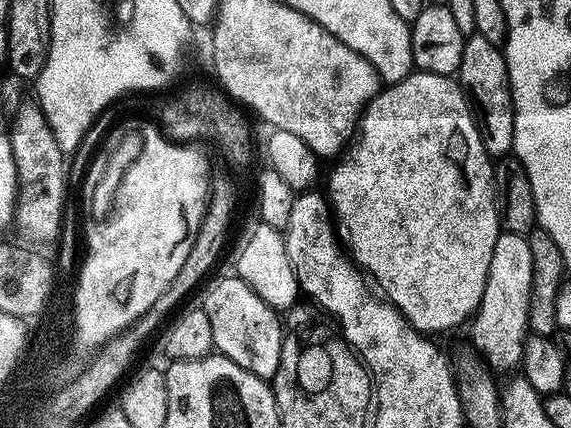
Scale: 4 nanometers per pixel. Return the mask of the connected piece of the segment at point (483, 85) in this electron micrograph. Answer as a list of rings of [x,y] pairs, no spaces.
[[[476,34],[470,35],[463,46],[459,83],[472,107],[473,119],[477,122],[477,129],[483,138],[483,146],[489,151],[490,157],[504,158],[510,155],[513,151],[513,139],[515,138],[515,106],[513,105],[513,91],[509,85],[509,71],[504,51],[491,46],[491,42],[487,42],[487,38]]]

